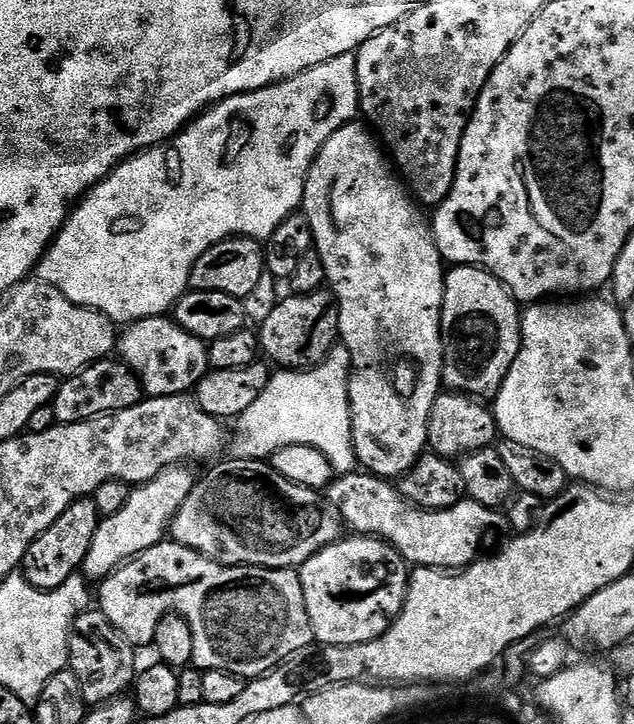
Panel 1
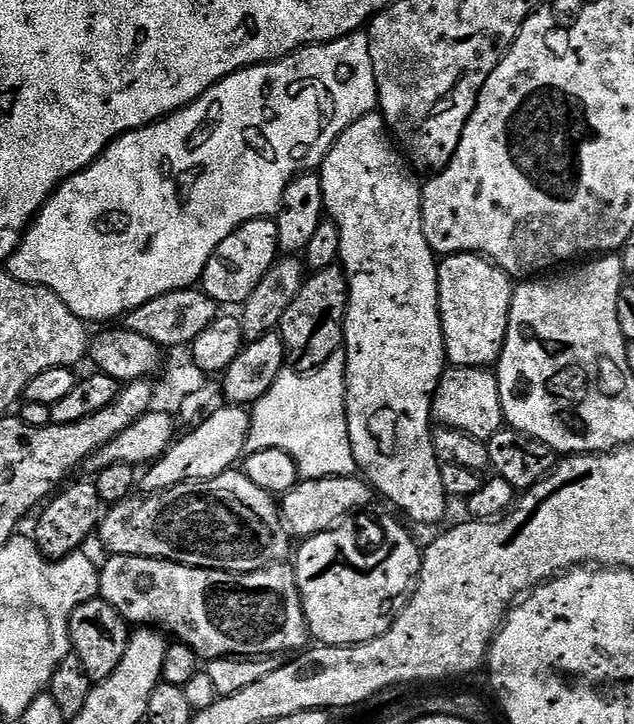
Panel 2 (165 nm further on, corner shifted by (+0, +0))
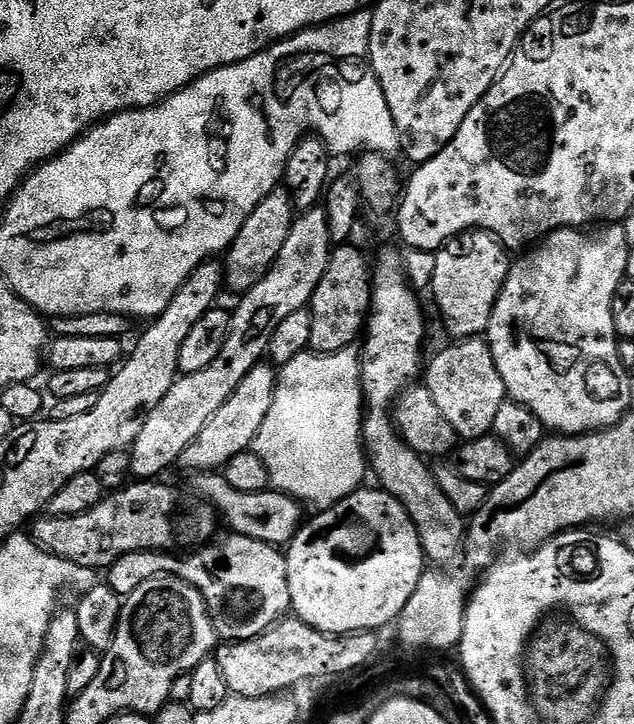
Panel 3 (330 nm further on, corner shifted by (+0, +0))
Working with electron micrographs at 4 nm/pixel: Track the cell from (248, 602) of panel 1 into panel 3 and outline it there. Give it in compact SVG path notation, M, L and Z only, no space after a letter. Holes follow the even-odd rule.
M228 534L225 540L219 540L201 547L195 554L188 554L183 558L176 554L163 552L131 552L118 558L112 563L111 568L107 569L106 582L123 598L129 596L134 590L138 590L138 586L142 586L142 582L146 582L150 578L177 576L190 582L190 586L194 586L202 594L202 598L208 603L208 612L212 616L212 624L216 627L217 637L221 641L235 642L260 636L274 627L279 620L285 619L292 607L287 555L279 547L245 536Z

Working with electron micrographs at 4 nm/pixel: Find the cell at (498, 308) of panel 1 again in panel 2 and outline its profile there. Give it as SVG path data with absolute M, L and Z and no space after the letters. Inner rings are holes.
M458 252L439 261L440 325L451 367L488 368L499 361L506 342L513 291L513 277L475 252Z

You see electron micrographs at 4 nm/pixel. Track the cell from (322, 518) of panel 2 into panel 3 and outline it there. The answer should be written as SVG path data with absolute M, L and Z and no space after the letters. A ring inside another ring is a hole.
M219 471L198 472L191 477L191 491L211 504L216 509L219 519L229 524L231 531L238 536L261 540L273 546L287 546L291 544L297 532L305 523L305 509L301 501L295 500L284 492L269 490L266 492L247 492L246 490L234 490L230 482Z

